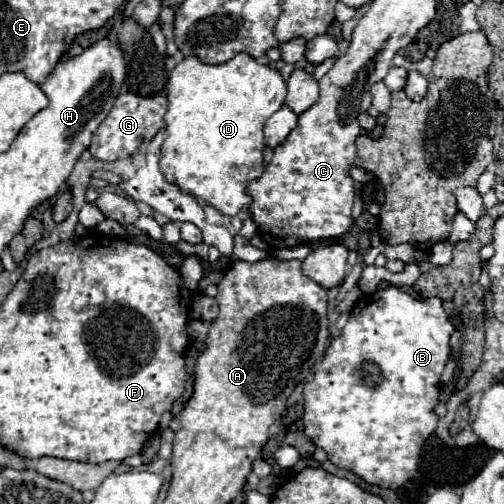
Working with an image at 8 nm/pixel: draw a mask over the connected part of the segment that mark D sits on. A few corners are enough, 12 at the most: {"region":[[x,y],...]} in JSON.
{"region":[[185,57],[161,173],[223,215],[251,203],[281,73]]}

